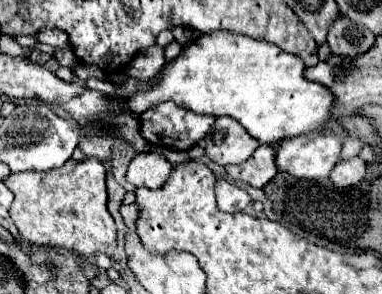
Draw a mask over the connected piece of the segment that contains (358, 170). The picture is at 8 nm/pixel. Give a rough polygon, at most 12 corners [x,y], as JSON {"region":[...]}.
{"region":[[359,157],[339,161],[329,179],[335,187],[357,185],[365,177]]}

